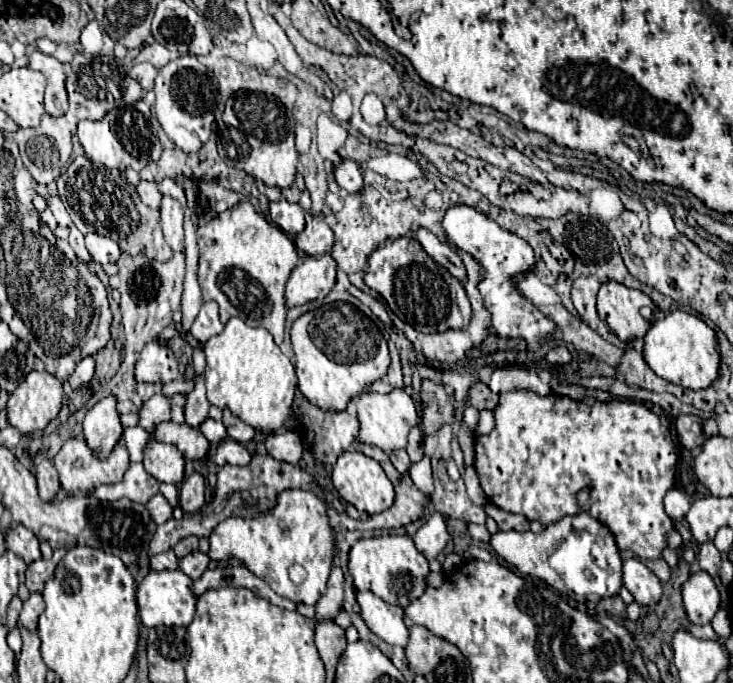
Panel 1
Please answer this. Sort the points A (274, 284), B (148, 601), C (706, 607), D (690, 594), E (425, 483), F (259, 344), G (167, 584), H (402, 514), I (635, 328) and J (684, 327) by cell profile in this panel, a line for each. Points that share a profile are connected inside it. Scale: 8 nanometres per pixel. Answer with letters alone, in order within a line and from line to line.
A
B G
C D
E
F
H
I
J

